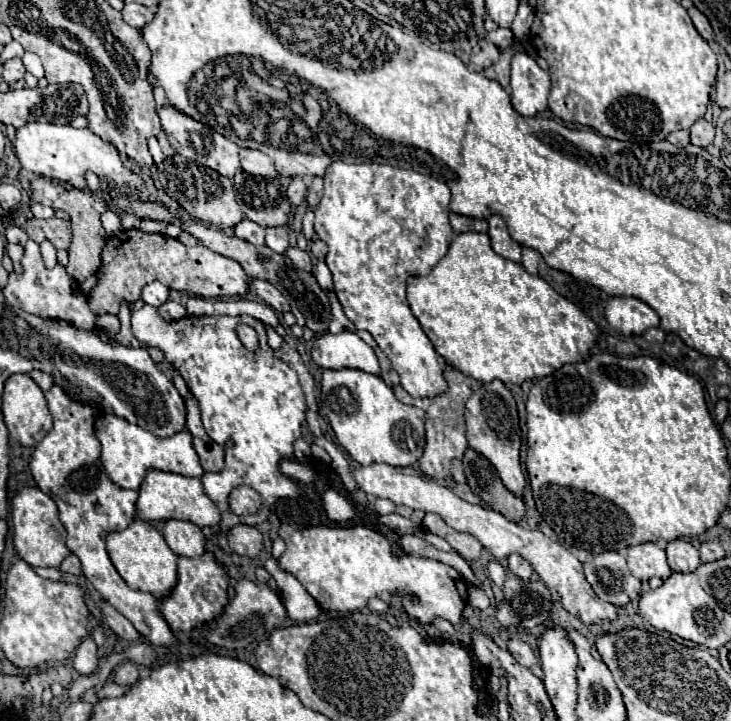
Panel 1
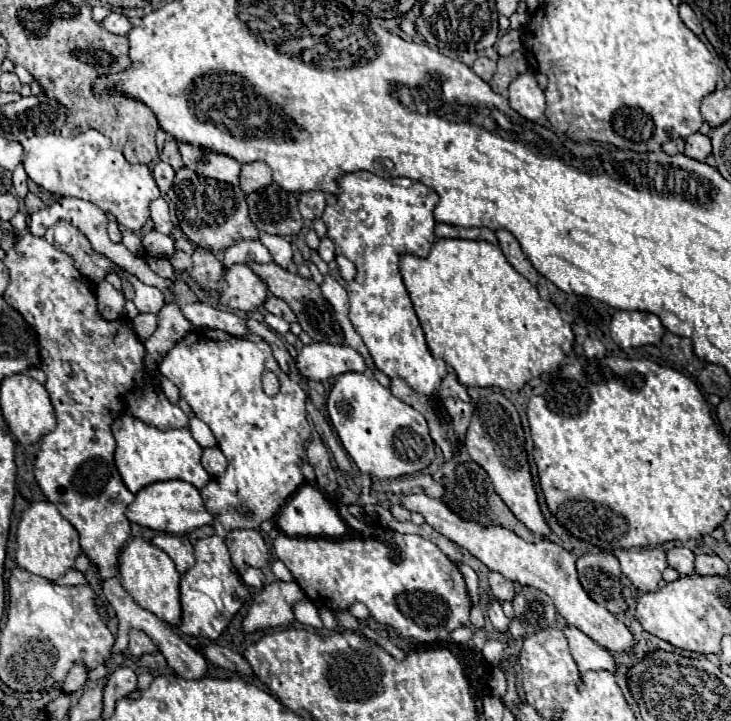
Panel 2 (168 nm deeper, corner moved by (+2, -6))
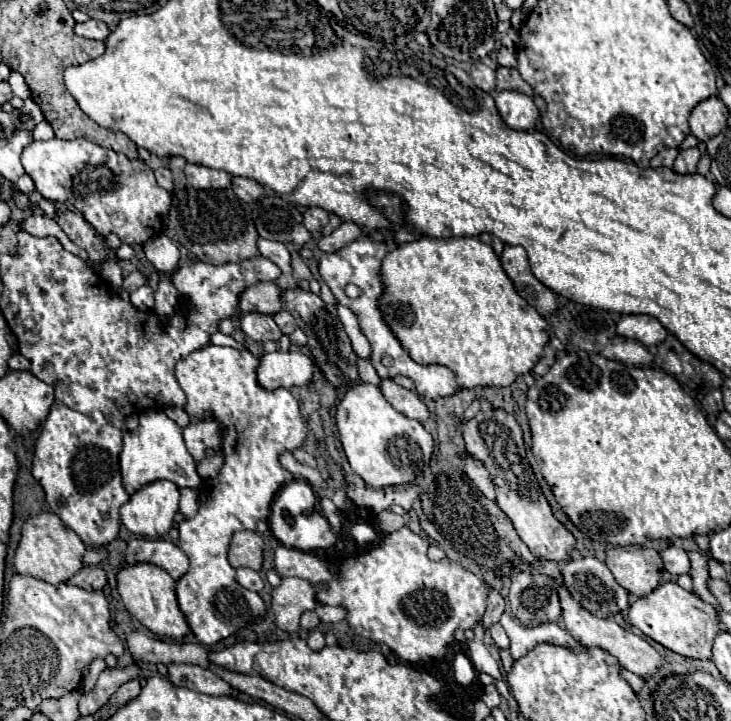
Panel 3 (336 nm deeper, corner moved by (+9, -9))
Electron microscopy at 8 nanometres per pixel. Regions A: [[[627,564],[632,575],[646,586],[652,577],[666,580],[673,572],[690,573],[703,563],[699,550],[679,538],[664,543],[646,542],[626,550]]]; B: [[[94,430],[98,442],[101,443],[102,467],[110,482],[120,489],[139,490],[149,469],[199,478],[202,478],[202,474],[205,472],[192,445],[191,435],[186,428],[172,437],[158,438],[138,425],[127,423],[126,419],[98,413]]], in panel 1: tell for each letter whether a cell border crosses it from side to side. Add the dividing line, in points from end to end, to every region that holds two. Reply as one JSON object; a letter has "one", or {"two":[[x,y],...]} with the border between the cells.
{"A":{"two":[[664,545],[666,561],[672,572]]},"B":"one"}

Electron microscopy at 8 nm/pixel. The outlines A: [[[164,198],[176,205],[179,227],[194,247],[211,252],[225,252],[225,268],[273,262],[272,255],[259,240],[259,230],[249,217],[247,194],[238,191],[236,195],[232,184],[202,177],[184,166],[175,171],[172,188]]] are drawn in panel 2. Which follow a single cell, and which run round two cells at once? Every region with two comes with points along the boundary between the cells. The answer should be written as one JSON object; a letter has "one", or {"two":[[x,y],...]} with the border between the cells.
{"A":{"two":[[258,240],[237,240],[224,251]]}}

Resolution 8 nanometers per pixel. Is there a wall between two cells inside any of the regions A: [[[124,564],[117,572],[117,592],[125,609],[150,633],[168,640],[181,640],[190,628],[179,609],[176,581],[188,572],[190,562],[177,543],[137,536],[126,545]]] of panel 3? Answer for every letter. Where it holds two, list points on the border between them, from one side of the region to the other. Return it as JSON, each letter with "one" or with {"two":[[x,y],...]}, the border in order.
{"A":{"two":[[124,564],[136,563],[138,561],[155,563],[176,580]]}}

